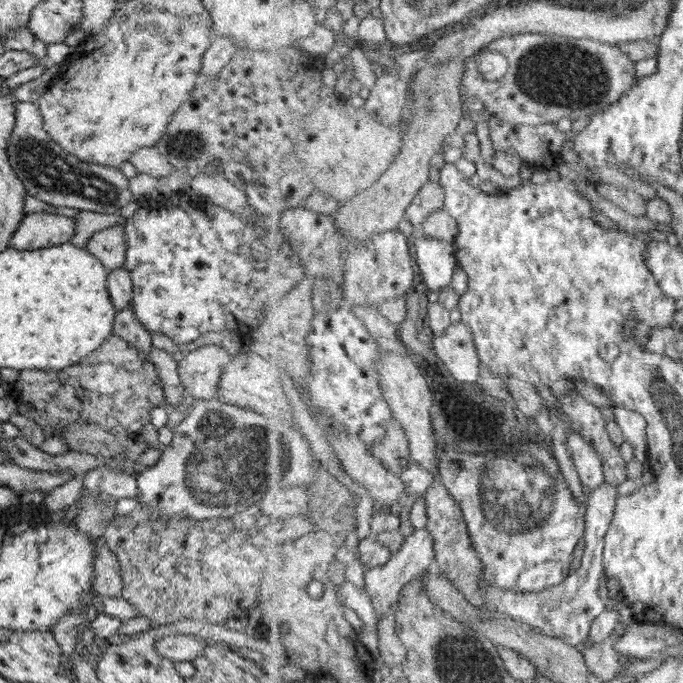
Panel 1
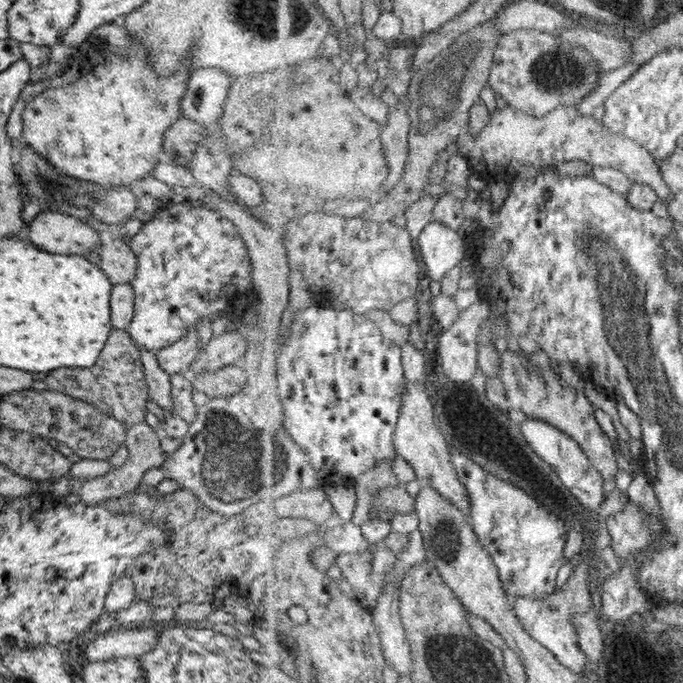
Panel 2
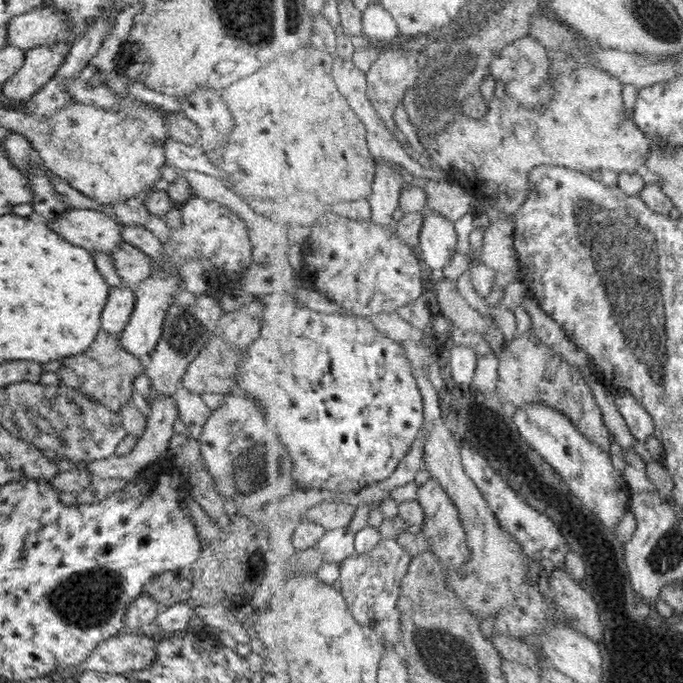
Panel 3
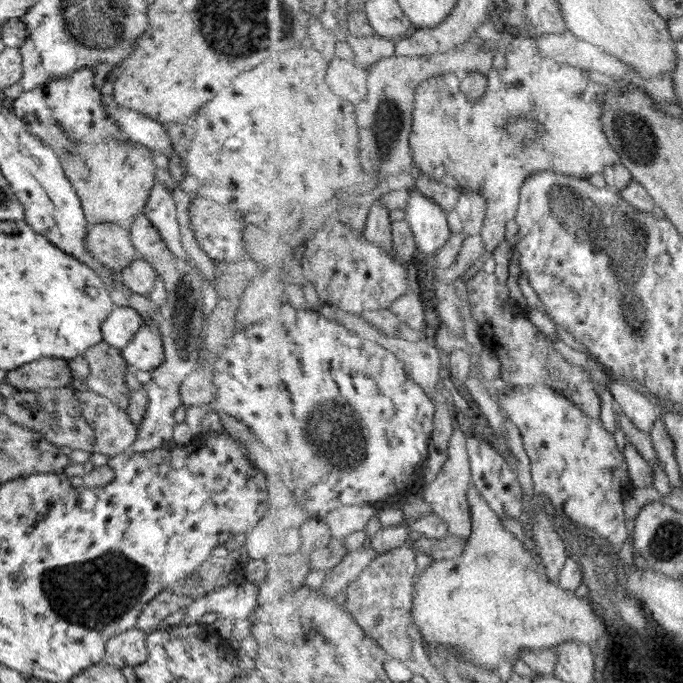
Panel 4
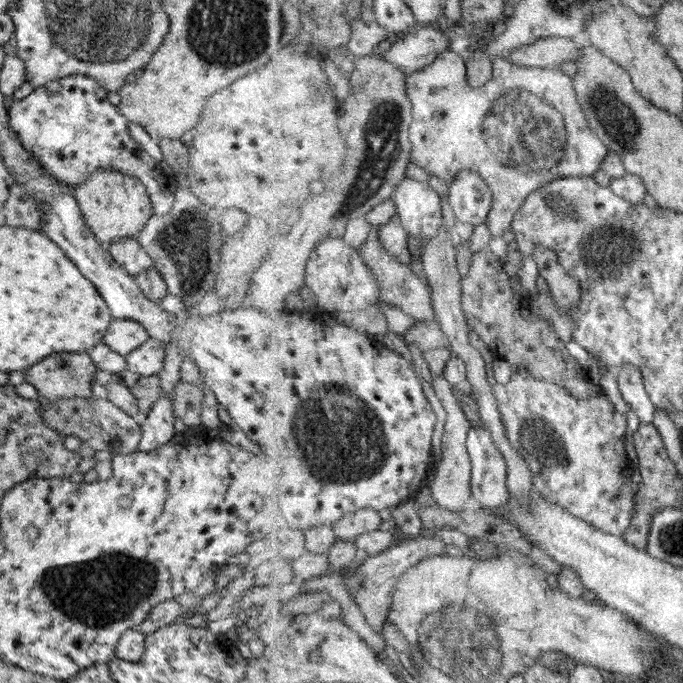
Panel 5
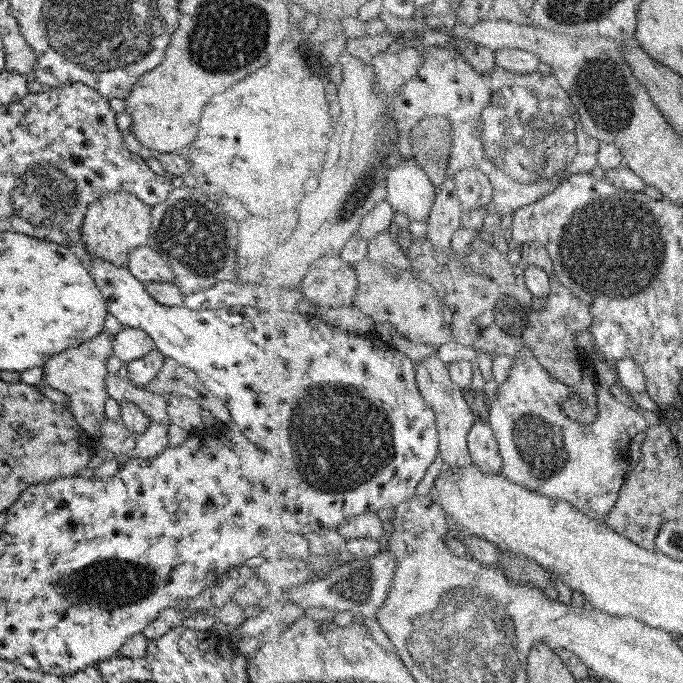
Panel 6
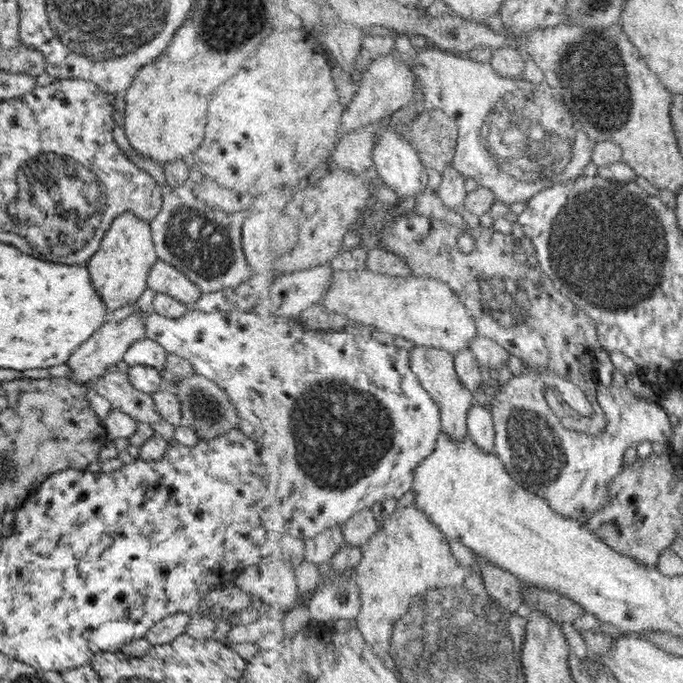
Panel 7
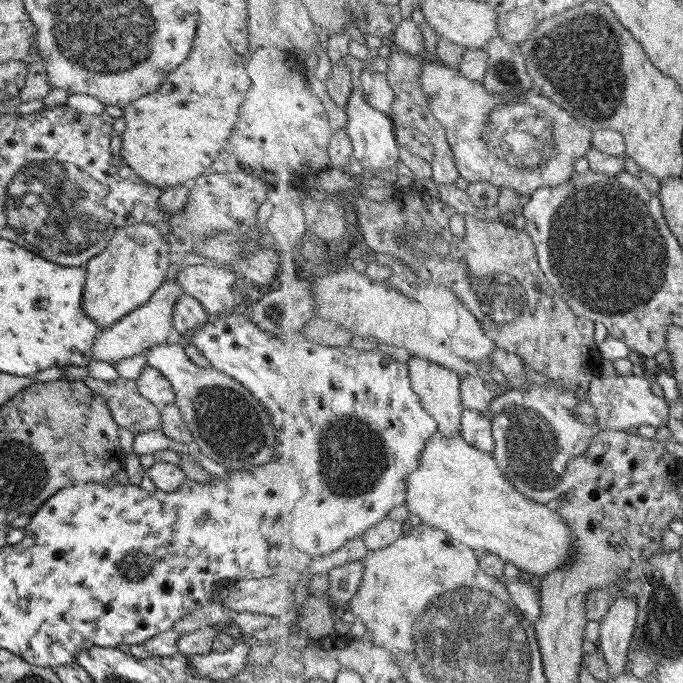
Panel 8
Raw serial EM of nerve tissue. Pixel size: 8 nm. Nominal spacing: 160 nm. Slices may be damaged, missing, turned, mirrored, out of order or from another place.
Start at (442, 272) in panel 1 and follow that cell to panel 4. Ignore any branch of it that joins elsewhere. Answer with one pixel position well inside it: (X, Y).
(428, 219)

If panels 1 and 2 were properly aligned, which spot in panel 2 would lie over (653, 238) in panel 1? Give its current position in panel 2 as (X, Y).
(645, 230)

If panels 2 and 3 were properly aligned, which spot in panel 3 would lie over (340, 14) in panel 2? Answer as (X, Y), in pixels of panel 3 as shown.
(330, 10)

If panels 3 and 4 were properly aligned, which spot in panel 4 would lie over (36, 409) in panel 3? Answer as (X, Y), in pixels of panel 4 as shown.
(39, 409)

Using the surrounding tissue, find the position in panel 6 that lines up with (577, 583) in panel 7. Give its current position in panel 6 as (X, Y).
(578, 574)

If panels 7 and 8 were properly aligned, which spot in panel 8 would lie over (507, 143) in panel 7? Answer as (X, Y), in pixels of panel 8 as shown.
(492, 141)

